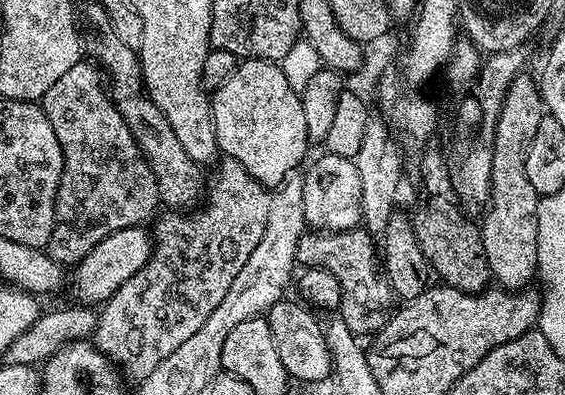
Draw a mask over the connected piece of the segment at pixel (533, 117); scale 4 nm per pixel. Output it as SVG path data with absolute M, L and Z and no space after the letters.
M522 71L518 76L512 80L510 87L506 91L506 99L502 99L502 111L498 111L498 123L494 131L494 143L492 144L492 158L490 159L490 195L488 196L488 207L482 217L482 224L480 225L480 234L482 235L482 247L486 247L486 263L490 263L490 271L492 272L492 281L495 282L499 288L519 291L521 289L529 288L533 284L534 278L537 276L538 270L536 264L538 263L538 203L540 197L534 191L530 179L526 176L526 155L530 151L530 143L534 139L534 131L538 131L538 123L542 123L542 119L546 115L544 108L544 96L540 94L540 87L535 76L532 77L528 71Z

